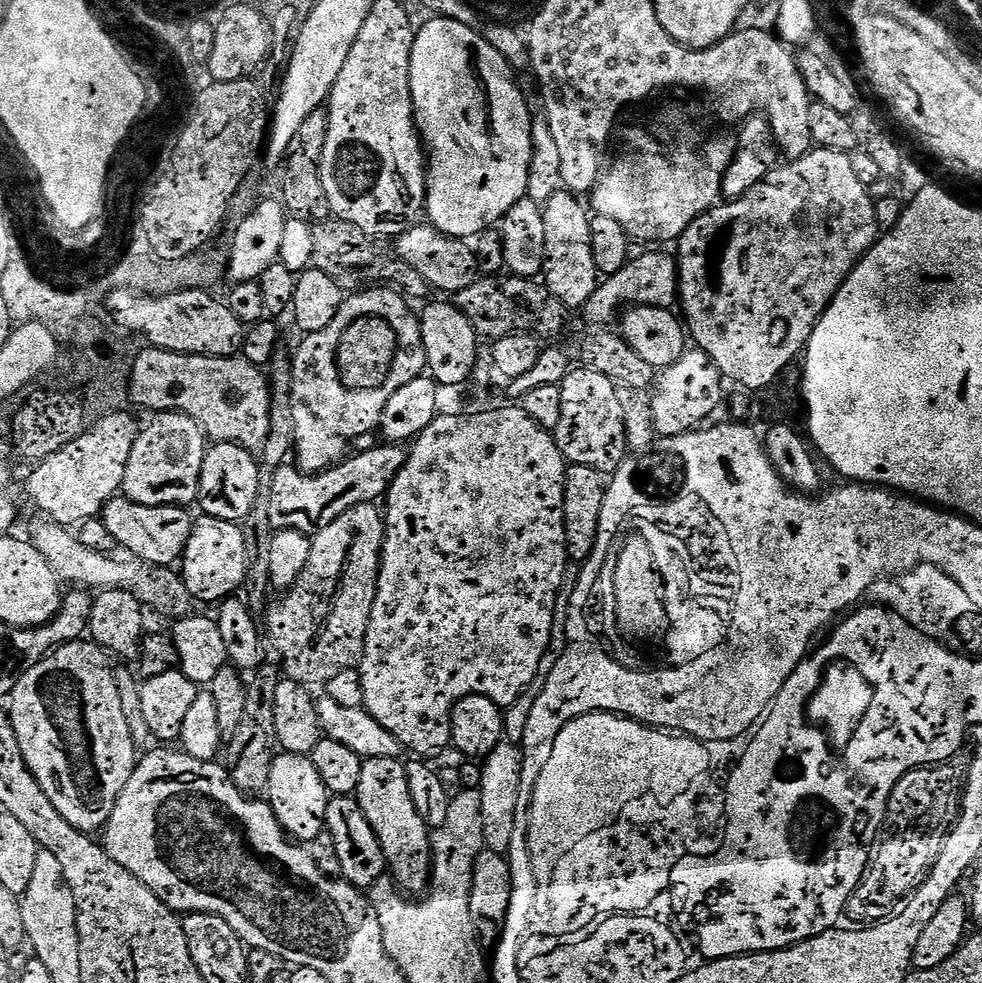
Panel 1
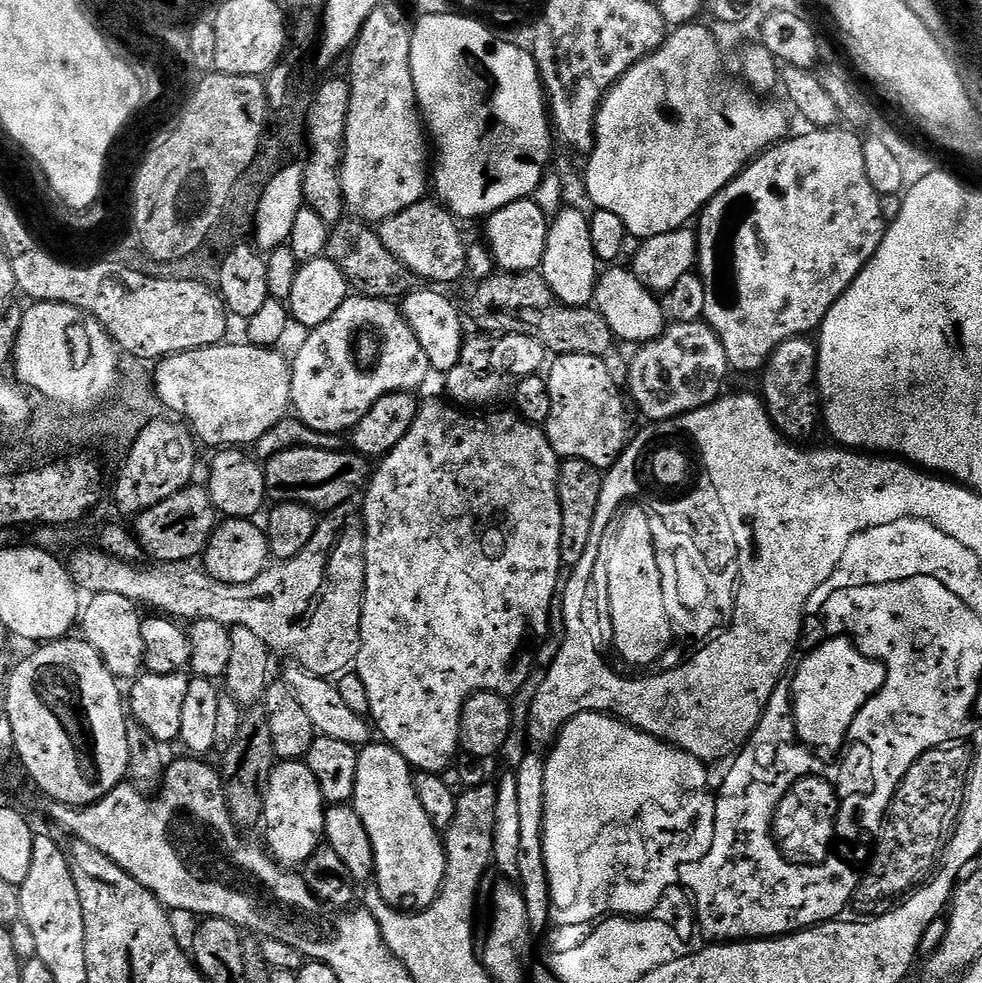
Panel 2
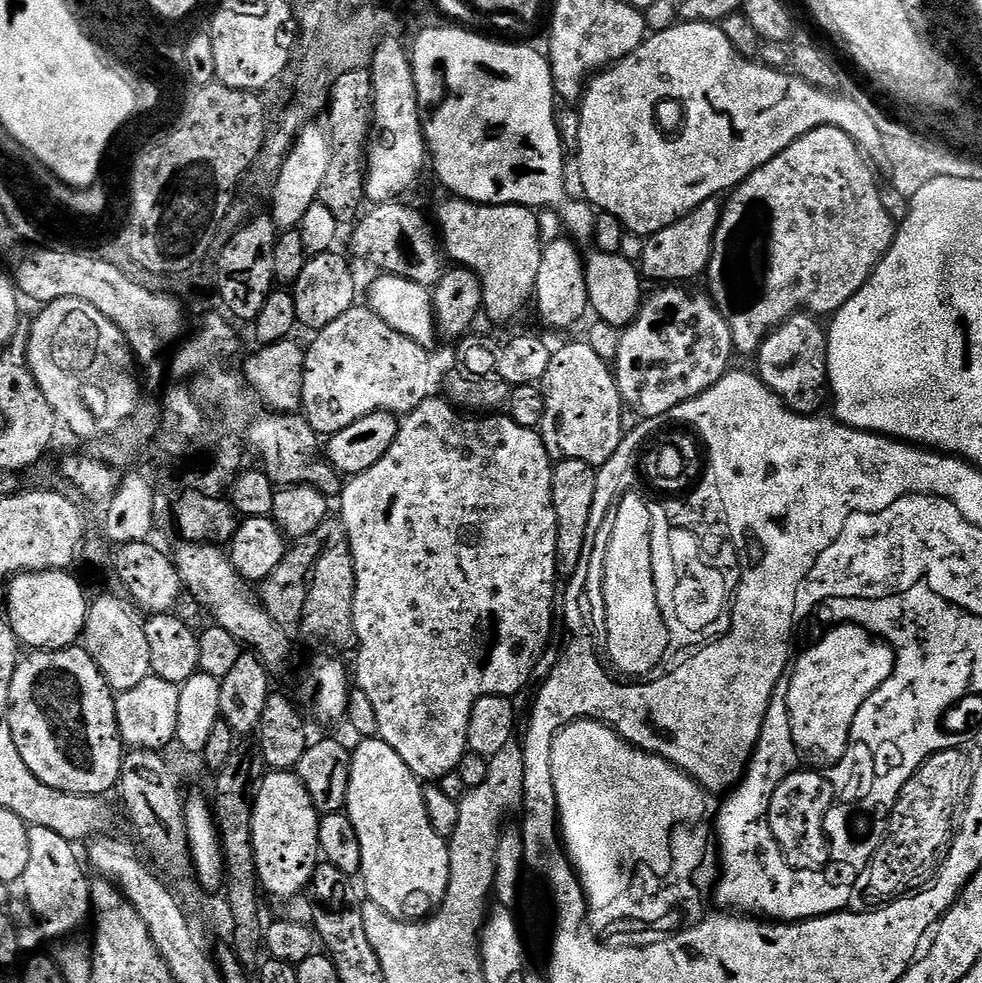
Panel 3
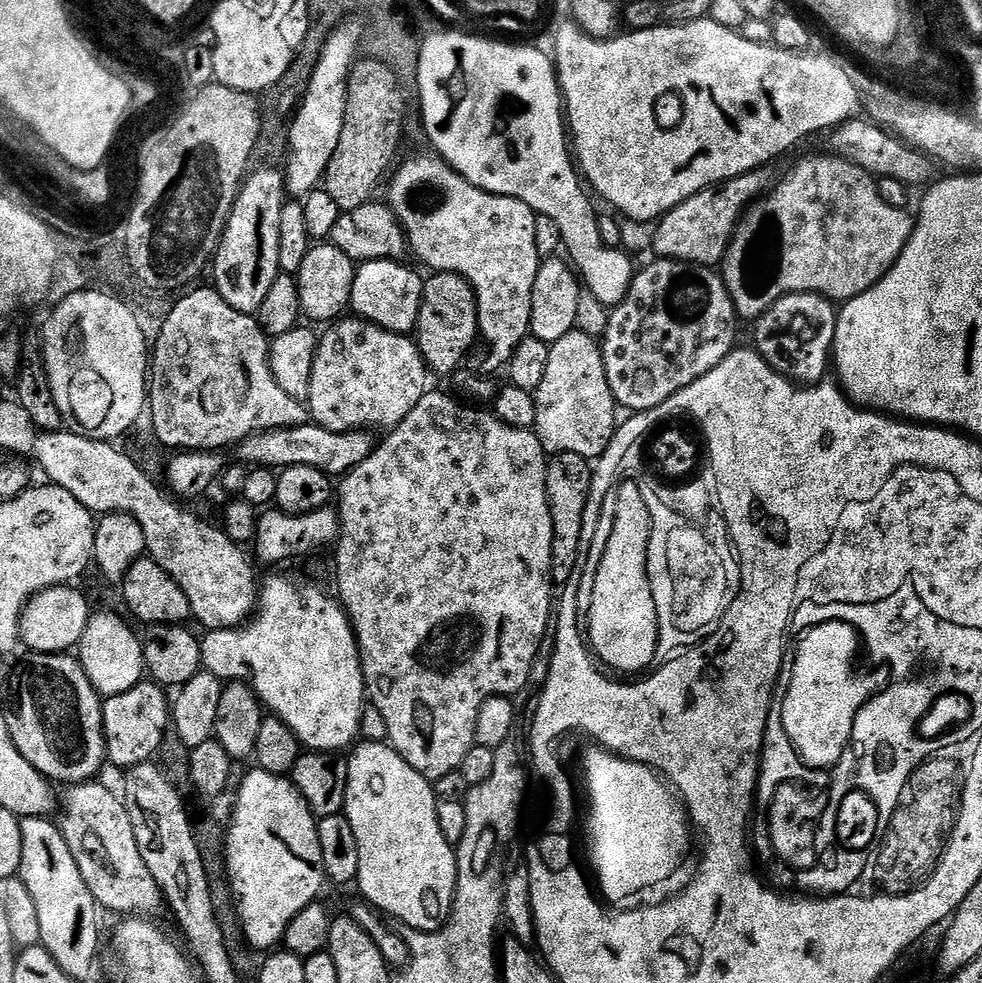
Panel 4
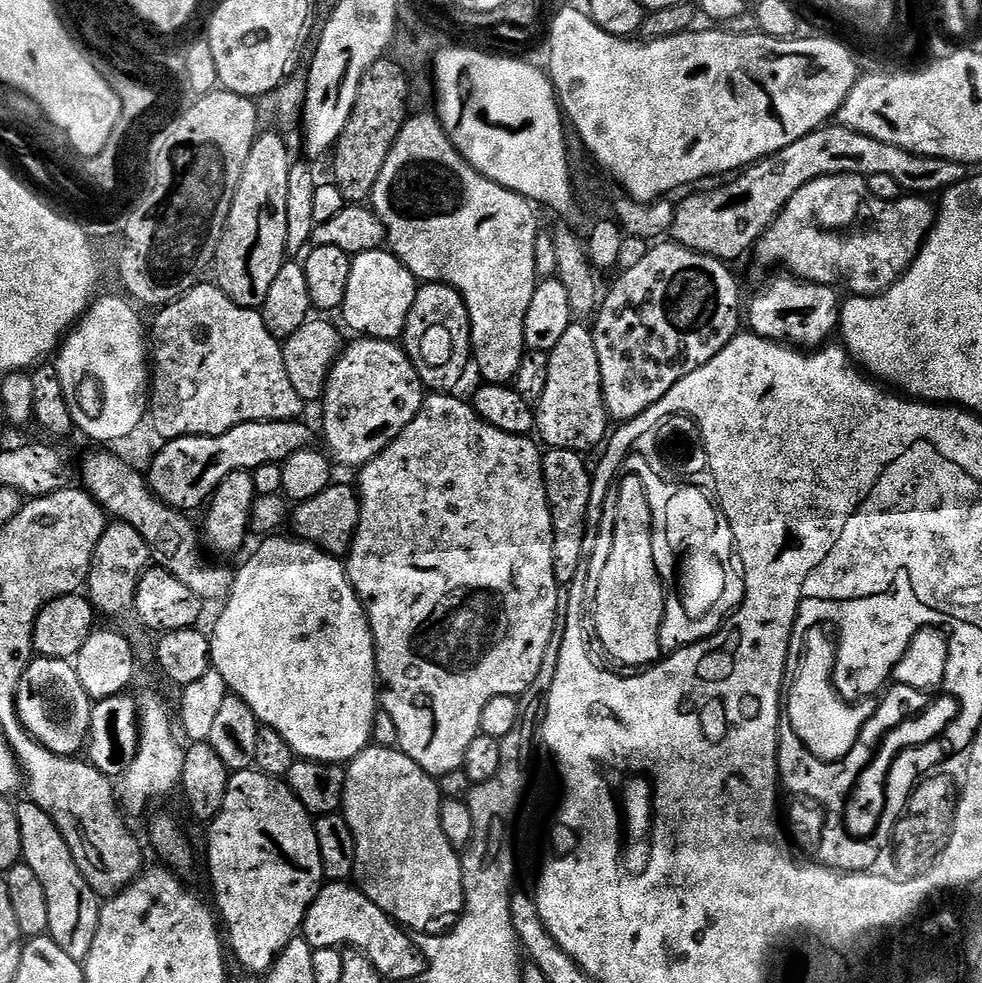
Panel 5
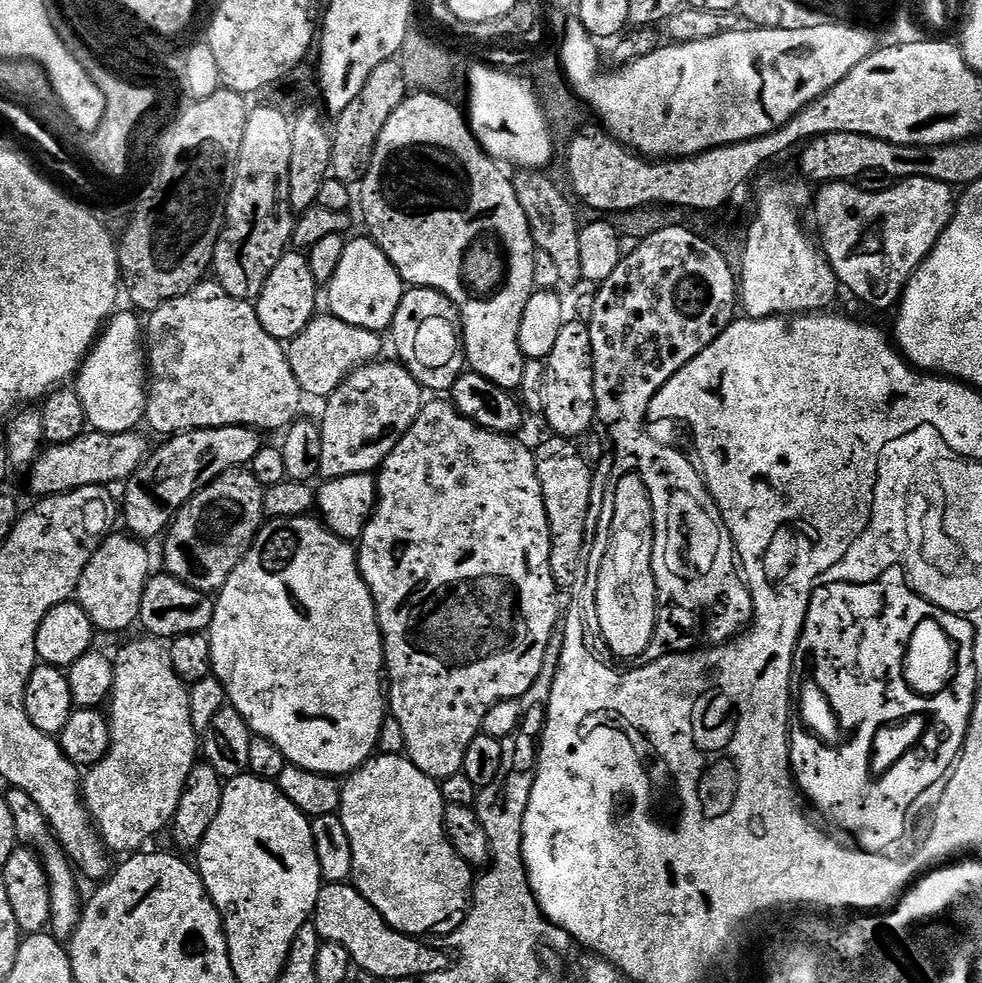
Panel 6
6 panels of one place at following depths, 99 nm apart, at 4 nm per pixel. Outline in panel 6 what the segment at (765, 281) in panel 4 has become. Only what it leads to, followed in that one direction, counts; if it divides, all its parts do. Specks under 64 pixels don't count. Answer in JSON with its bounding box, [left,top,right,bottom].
[814,178,958,309]

